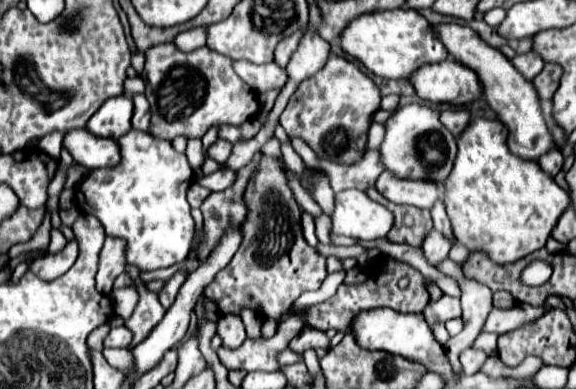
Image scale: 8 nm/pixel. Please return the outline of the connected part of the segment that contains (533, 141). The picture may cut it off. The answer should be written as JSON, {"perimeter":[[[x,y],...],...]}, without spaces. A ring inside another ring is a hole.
{"perimeter":[[[442,23],[436,25],[436,35],[440,37],[440,41],[444,43],[446,51],[460,61],[462,65],[470,67],[478,77],[480,83],[484,85],[484,97],[488,101],[488,105],[492,107],[492,111],[496,111],[498,119],[508,127],[508,149],[522,157],[522,159],[530,159],[530,161],[538,161],[542,155],[546,155],[548,151],[556,149],[554,137],[546,127],[546,121],[542,117],[542,109],[540,109],[540,97],[536,93],[536,87],[532,81],[526,81],[516,67],[512,65],[510,59],[506,59],[506,55],[500,49],[494,49],[490,45],[486,45],[470,27],[466,25],[456,25],[456,23]]]}

